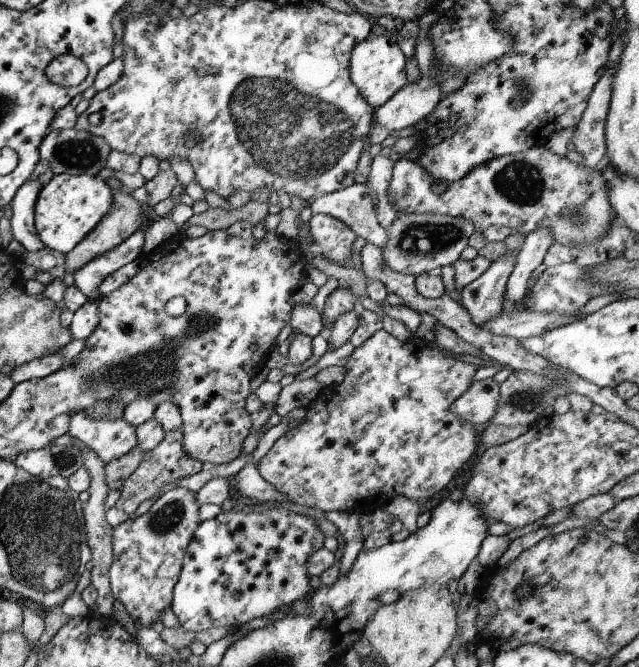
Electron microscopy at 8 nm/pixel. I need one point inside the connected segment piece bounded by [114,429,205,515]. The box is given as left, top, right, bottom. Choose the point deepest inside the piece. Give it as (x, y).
(167, 462)

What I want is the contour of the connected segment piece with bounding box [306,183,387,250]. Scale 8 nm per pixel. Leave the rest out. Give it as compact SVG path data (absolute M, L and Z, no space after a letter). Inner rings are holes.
M365 183L354 184L345 189L315 198L306 205L311 209L311 214L325 214L336 220L341 220L343 224L347 224L353 230L356 236L375 244L379 250L383 250L383 246L387 242L387 232L375 221L373 194L369 192L369 188L365 185Z

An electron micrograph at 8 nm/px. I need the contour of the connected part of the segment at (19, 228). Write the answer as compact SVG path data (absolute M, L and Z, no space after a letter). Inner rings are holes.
M44 178L29 180L17 188L11 200L10 232L26 252L40 251L44 248L34 228L34 209L37 194L44 185Z

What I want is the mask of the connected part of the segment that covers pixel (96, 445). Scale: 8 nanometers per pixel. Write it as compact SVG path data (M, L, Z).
M75 410L69 414L68 434L93 450L103 465L136 446L135 428L118 416L110 420L103 416L89 417L87 411Z

